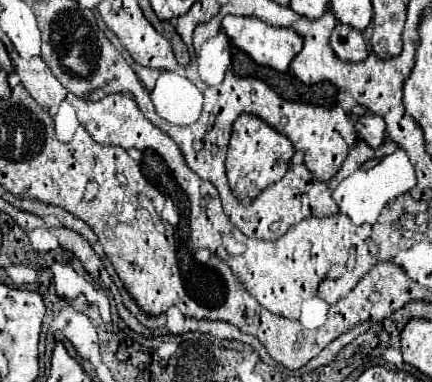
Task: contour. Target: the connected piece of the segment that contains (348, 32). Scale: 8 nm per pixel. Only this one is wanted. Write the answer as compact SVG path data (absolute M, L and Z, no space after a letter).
M337 22L333 34L331 34L331 48L335 52L335 56L343 62L363 62L369 56L369 50L363 42L363 36L359 30Z

